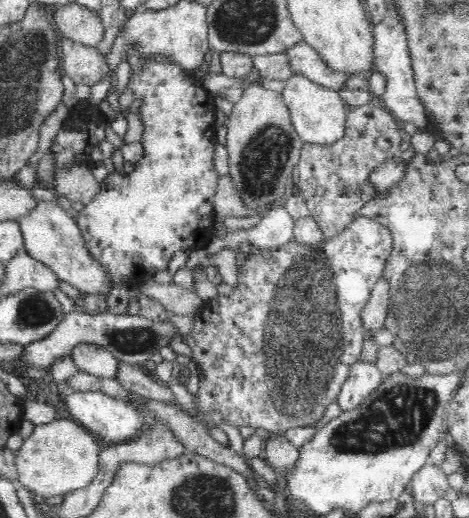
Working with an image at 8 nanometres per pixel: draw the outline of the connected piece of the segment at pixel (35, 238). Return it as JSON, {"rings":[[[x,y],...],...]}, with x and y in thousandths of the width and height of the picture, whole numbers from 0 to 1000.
{"rings":[[[81,390],[77,403],[43,421],[38,429],[51,456],[53,483],[72,500],[104,512],[130,542],[158,552],[175,571],[211,573],[226,583],[247,541],[241,539],[241,527],[228,512],[209,496],[200,496],[164,425],[158,425],[124,394]]]}

